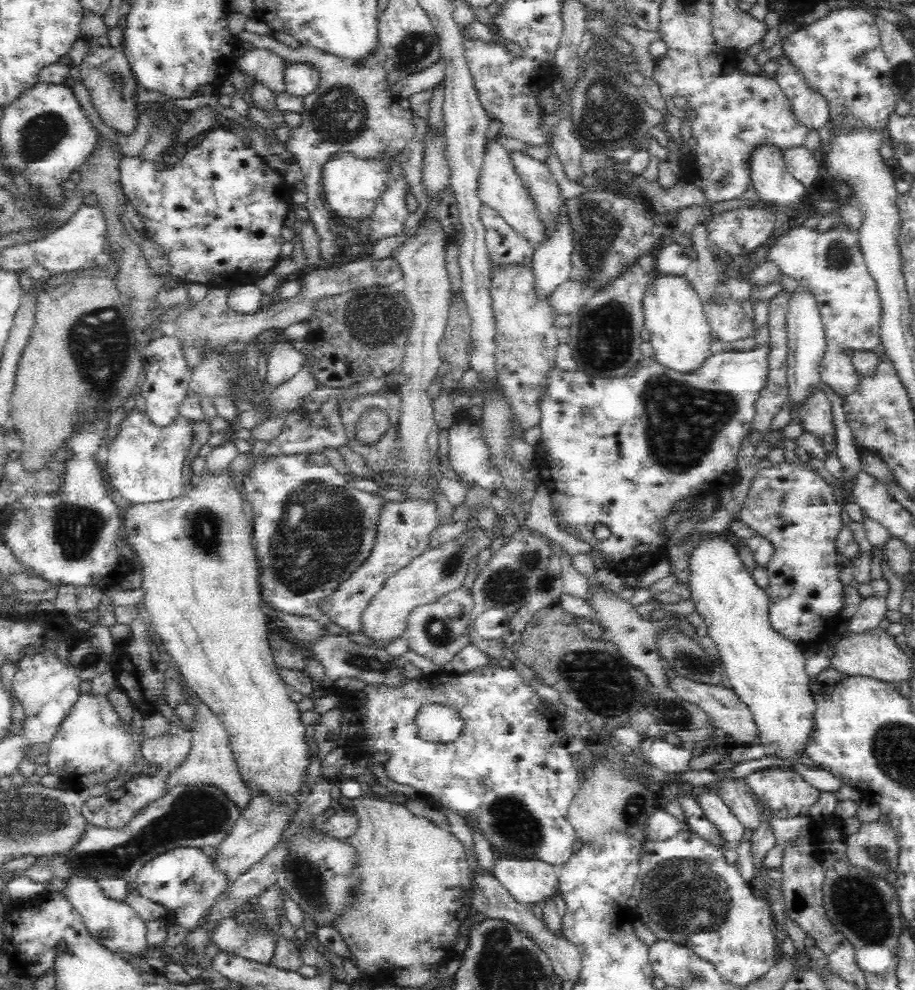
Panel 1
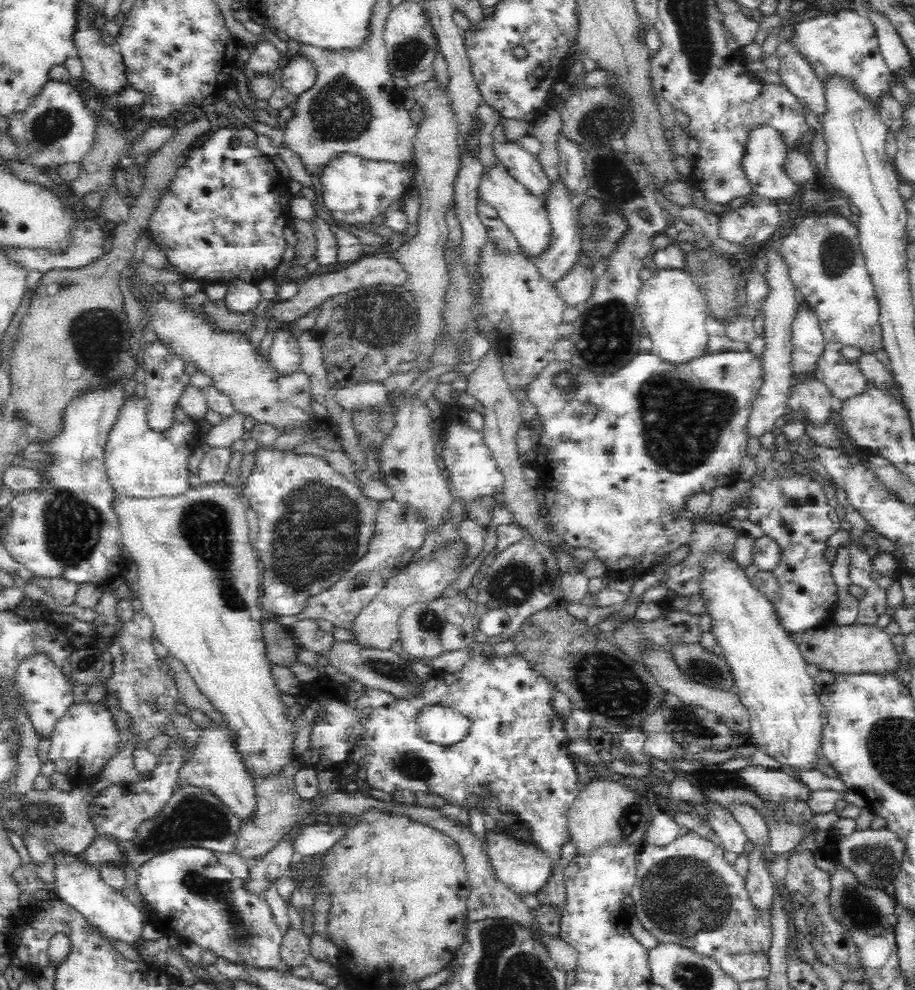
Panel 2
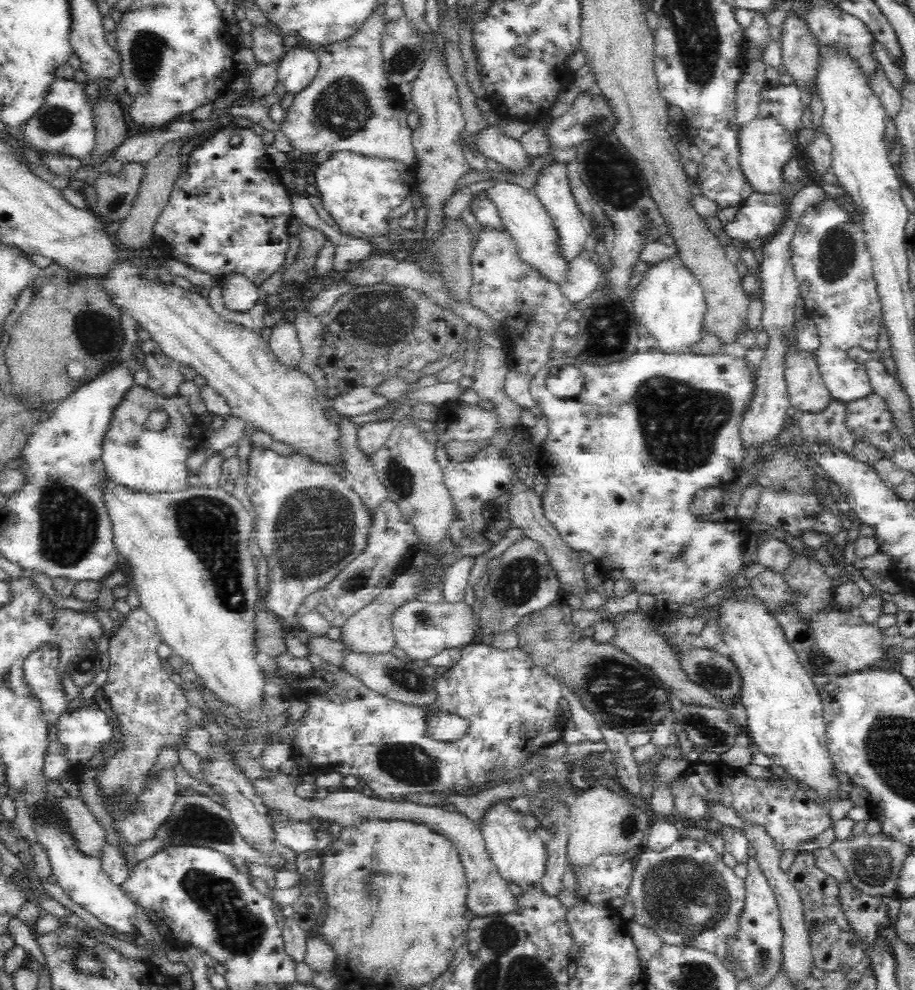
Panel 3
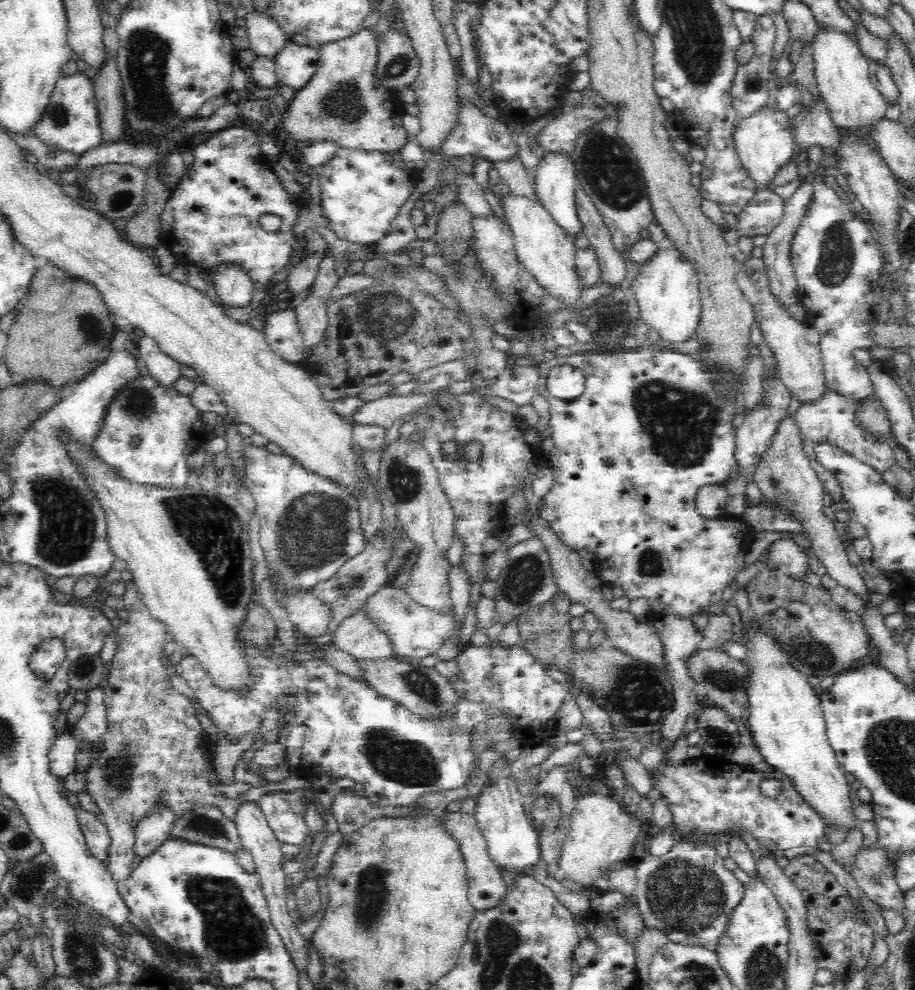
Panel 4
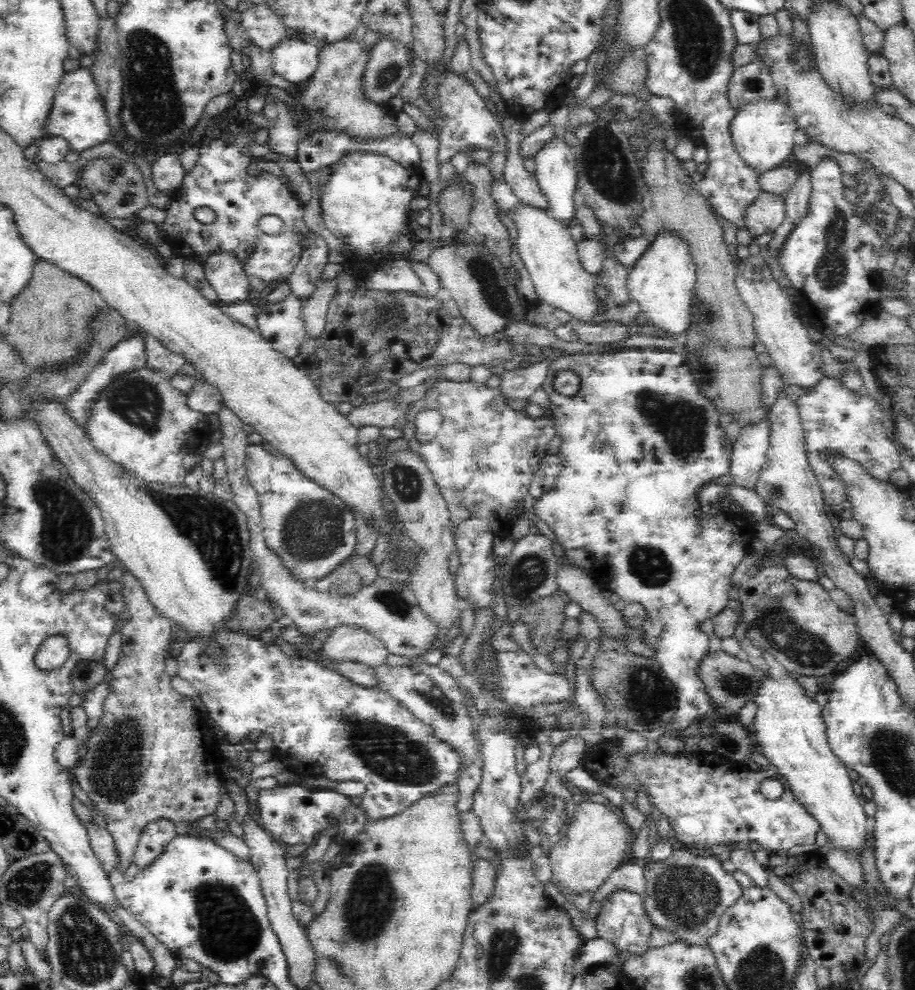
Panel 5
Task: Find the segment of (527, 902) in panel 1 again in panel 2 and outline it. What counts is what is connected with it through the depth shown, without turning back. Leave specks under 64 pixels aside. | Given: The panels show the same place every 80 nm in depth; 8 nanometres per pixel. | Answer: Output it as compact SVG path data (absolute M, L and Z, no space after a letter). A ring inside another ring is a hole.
M489 830L486 836L489 862L494 867L496 876L506 887L517 894L519 898L536 896L544 890L544 886L548 884L549 878L552 876L553 863L546 859L546 855L542 851L514 843L513 840L499 834L497 830Z

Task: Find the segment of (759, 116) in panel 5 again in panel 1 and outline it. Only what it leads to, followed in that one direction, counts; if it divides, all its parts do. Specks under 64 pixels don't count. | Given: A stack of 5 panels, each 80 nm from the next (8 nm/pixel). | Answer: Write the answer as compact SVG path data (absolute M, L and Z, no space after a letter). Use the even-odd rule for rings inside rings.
M771 144L754 150L750 158L750 180L751 186L757 190L757 198L772 206L792 207L802 200L805 193L814 193L812 189L794 178L794 175L787 169L783 151L774 148Z

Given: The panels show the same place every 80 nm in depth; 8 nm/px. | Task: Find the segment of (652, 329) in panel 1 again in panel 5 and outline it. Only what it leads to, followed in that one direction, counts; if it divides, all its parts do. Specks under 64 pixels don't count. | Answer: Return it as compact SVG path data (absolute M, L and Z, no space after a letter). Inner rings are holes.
M661 230L644 256L630 268L626 286L630 300L638 302L651 326L662 330L663 336L667 334L682 341L686 330L690 330L692 326L690 318L696 276L696 268L688 247L682 241L678 241L672 232Z

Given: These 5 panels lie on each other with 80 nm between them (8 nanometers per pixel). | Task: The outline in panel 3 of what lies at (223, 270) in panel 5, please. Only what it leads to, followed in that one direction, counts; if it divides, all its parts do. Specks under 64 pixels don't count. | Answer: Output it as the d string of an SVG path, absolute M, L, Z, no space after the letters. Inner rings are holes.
M240 274L223 277L218 280L226 309L232 312L248 312L260 301L259 287Z

